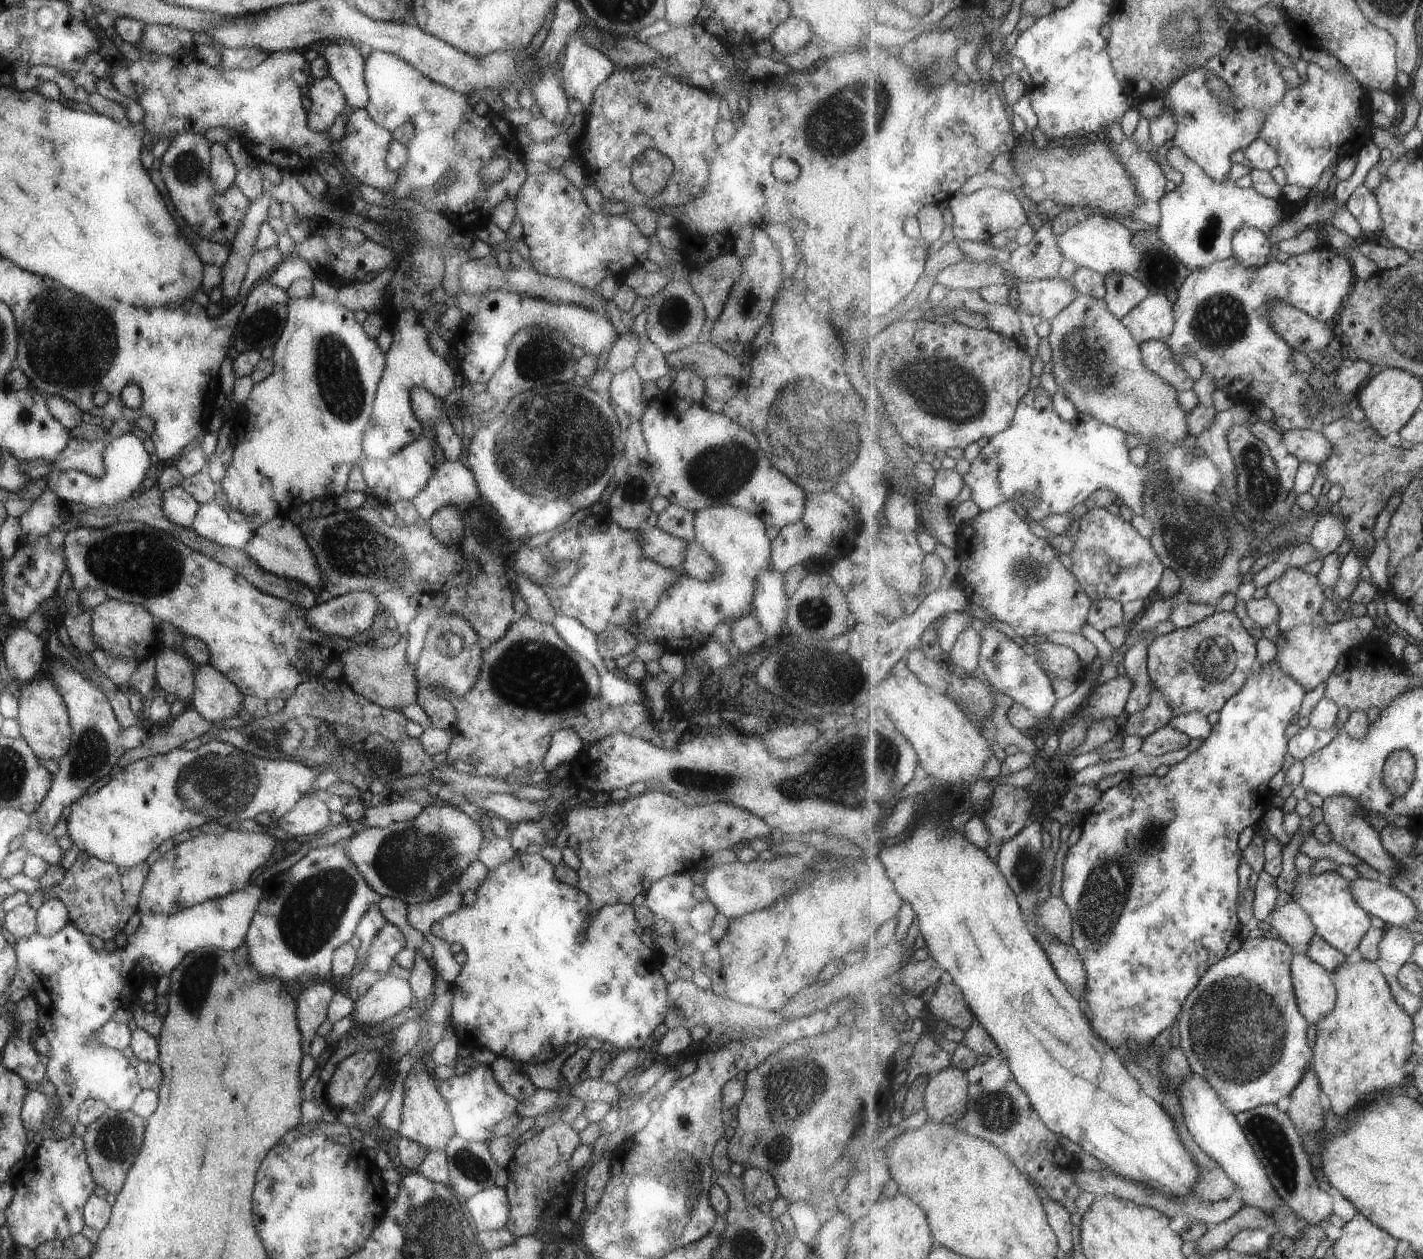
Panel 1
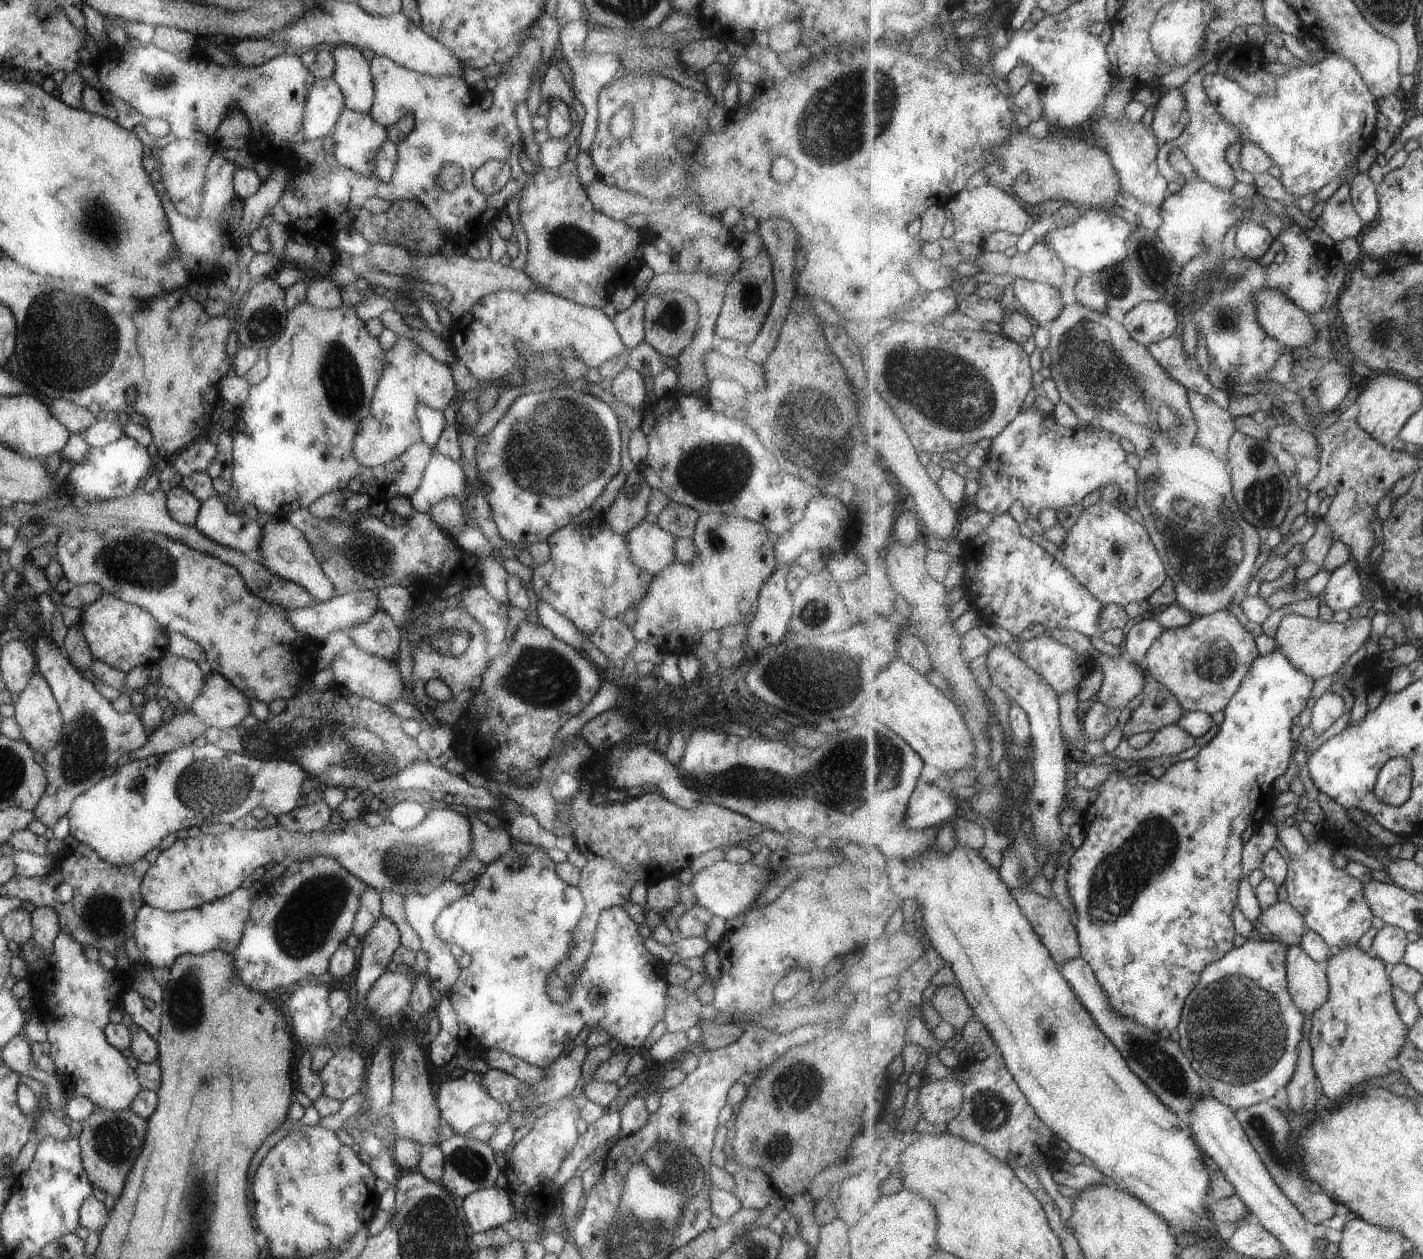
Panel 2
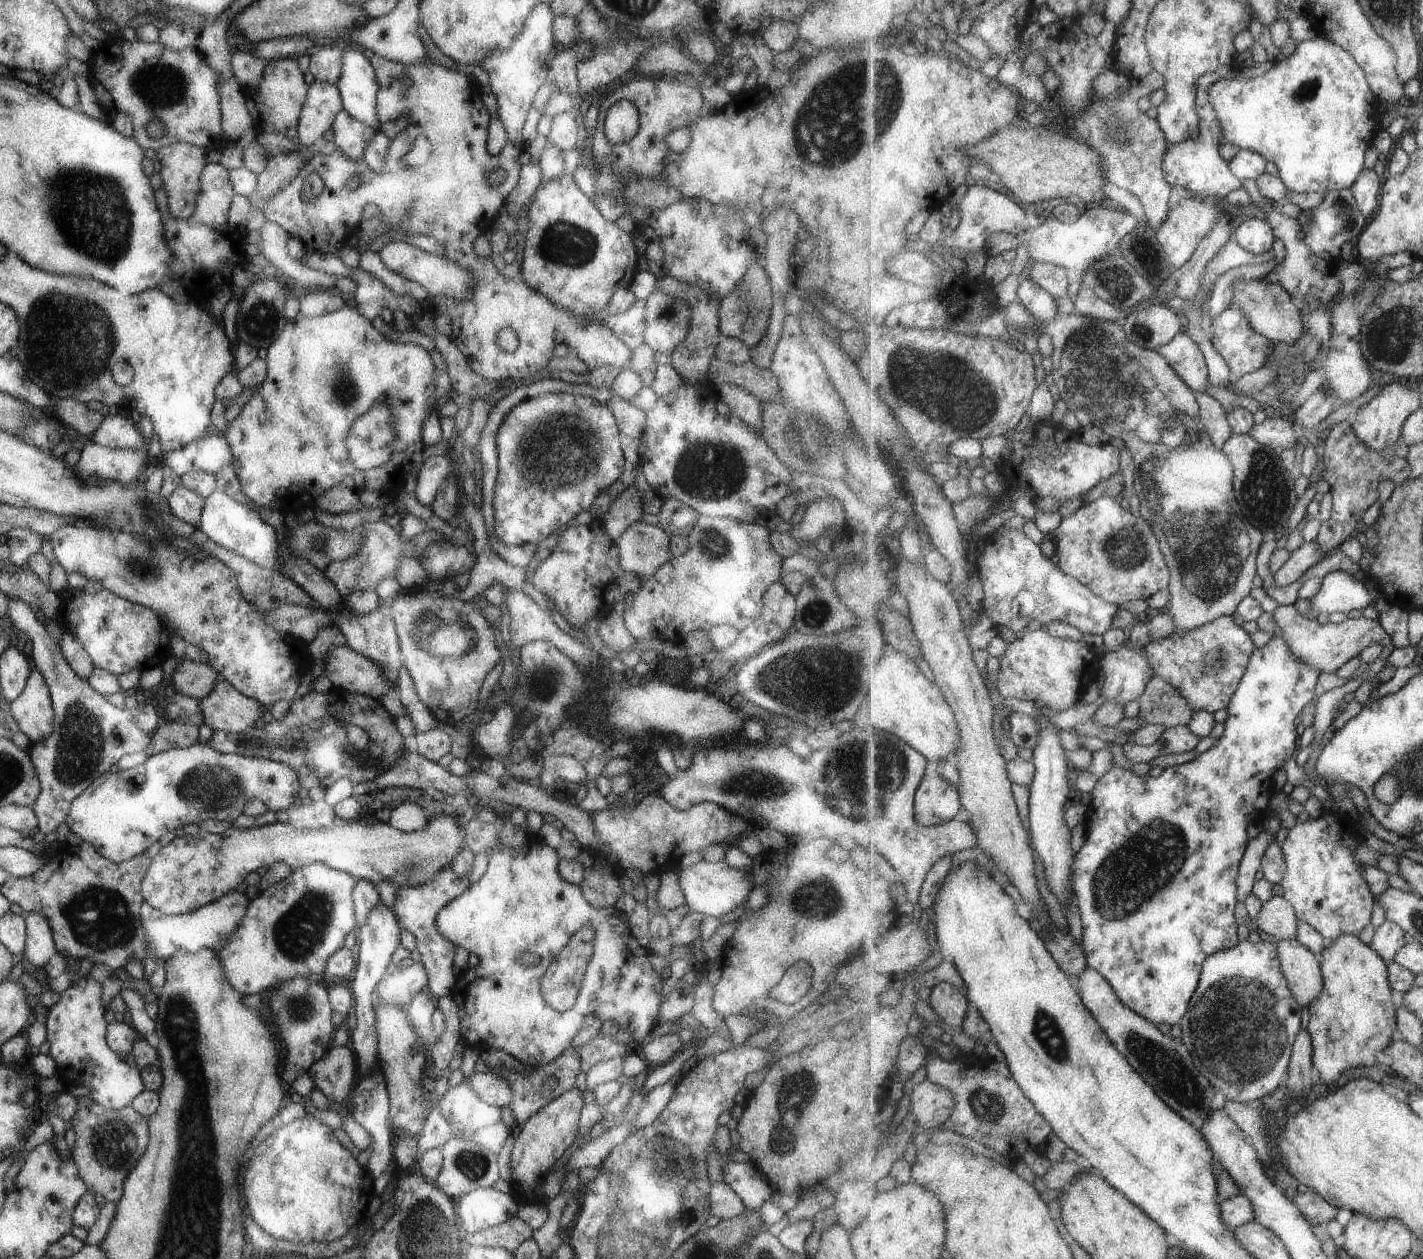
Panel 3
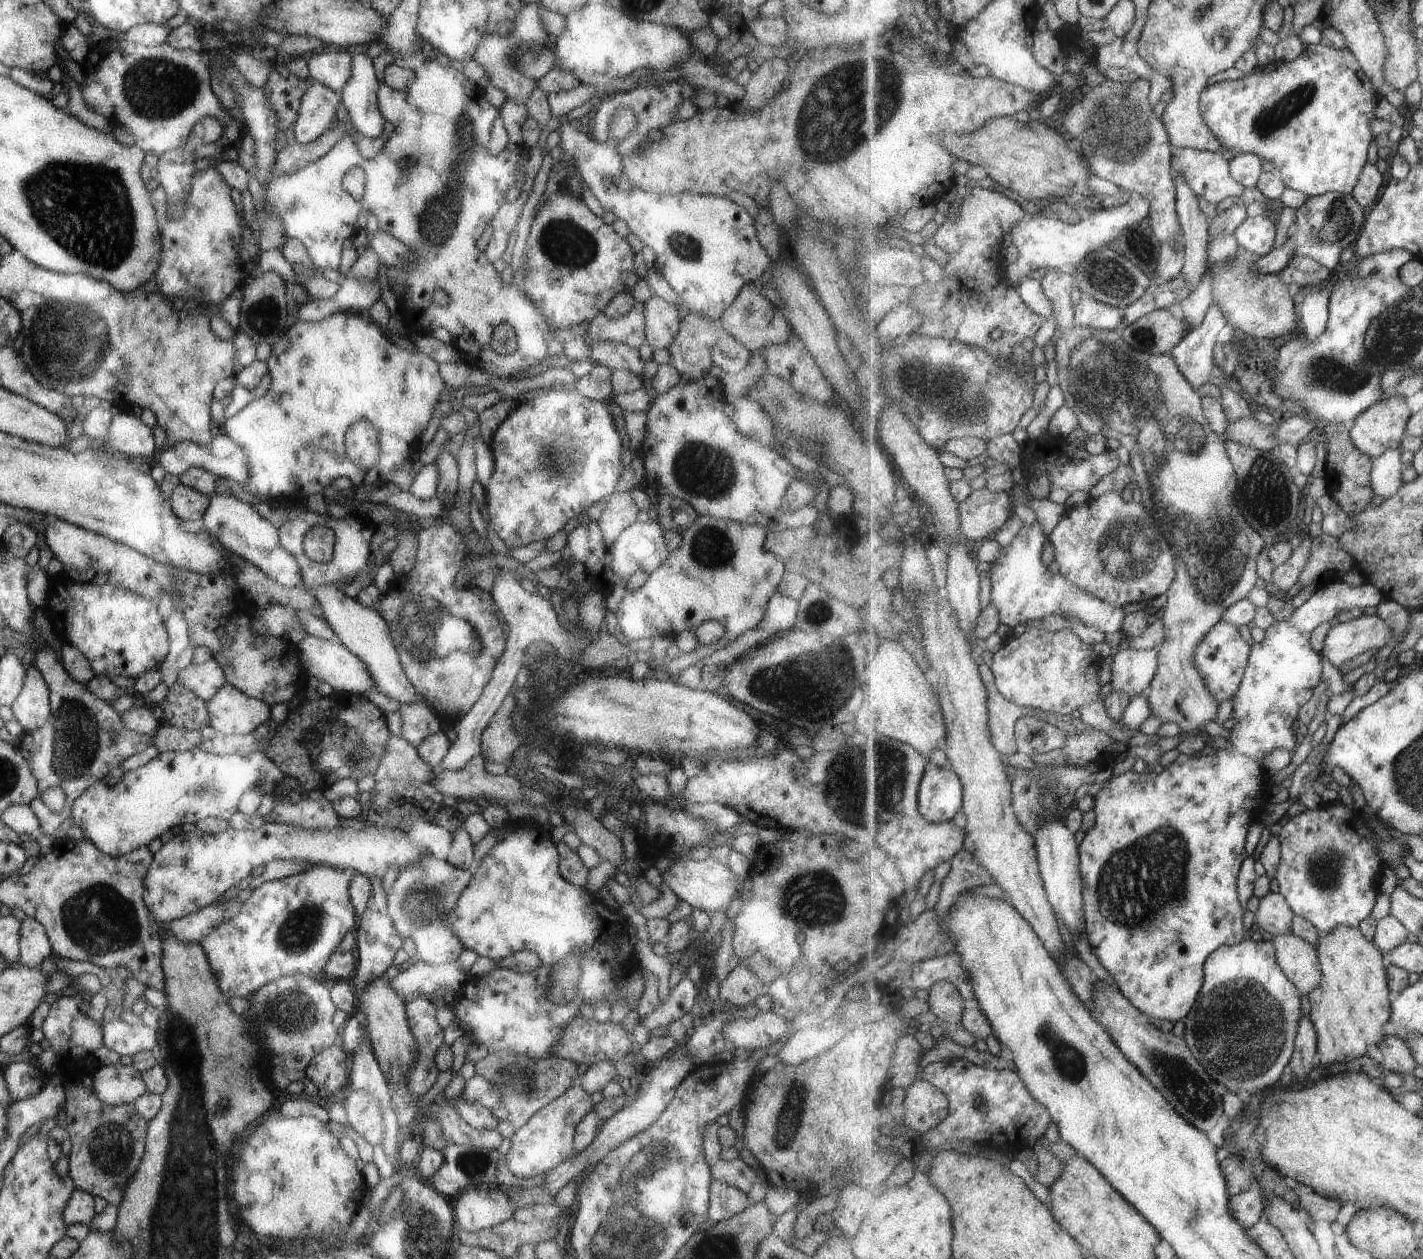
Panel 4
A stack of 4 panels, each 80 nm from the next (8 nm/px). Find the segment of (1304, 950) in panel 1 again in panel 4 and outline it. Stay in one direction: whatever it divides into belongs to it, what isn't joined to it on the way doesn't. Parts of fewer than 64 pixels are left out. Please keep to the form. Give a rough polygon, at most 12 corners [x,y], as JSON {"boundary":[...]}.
{"boundary":[[1281,893],[1260,899],[1255,922],[1273,937],[1293,933],[1296,914]]}

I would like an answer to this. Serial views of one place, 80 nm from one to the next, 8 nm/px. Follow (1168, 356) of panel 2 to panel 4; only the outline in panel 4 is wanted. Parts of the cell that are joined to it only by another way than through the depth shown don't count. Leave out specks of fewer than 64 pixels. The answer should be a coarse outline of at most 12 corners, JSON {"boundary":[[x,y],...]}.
{"boundary":[[1213,302],[1204,323],[1169,353],[1196,389],[1217,373],[1217,334]]}

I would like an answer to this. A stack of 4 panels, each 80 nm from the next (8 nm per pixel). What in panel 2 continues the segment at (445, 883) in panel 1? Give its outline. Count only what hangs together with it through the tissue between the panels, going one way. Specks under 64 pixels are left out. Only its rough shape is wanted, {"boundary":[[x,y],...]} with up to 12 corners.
{"boundary":[[467,816],[360,818],[175,840],[143,904],[182,911],[259,866],[334,858],[363,886],[424,895],[470,854]]}

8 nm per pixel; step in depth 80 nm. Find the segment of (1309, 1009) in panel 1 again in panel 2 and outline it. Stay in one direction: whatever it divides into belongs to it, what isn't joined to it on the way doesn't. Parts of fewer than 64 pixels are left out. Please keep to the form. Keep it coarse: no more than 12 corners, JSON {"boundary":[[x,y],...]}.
{"boundary":[[1288,946],[1290,991],[1304,1015],[1329,1002],[1327,964]]}

